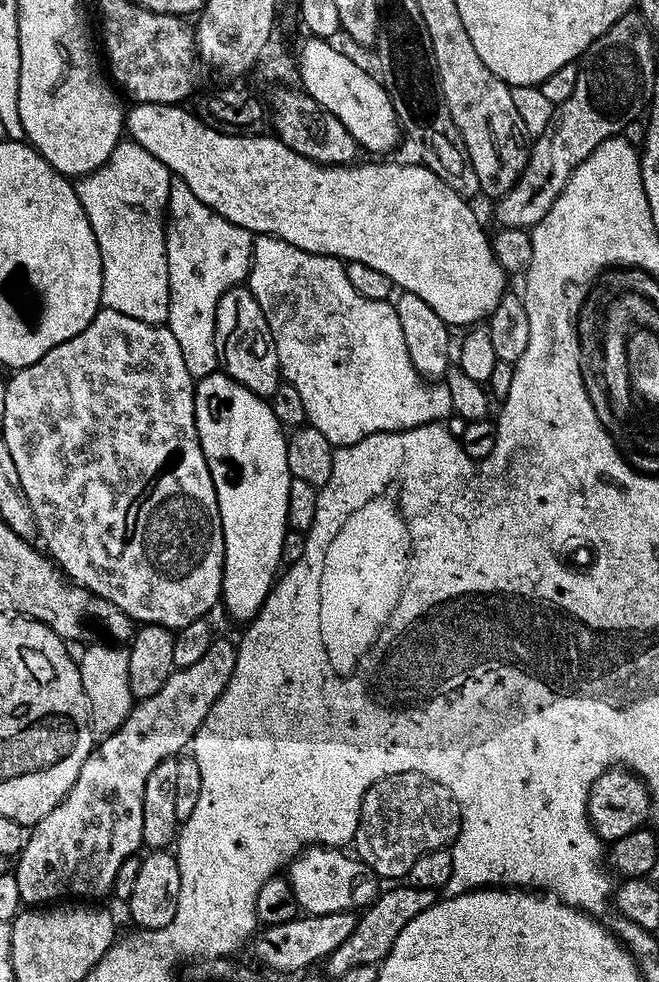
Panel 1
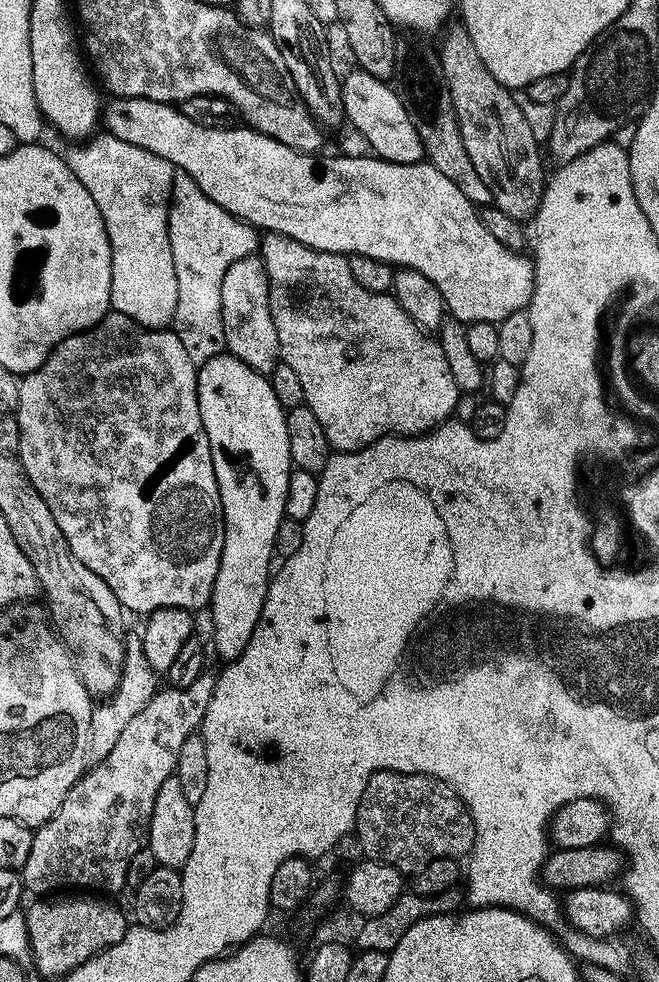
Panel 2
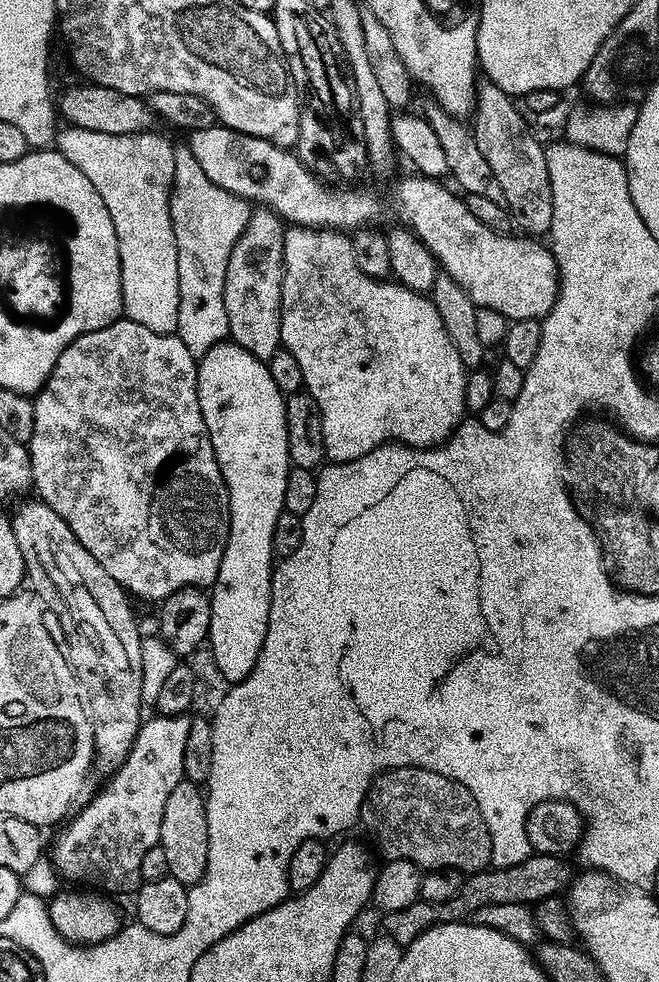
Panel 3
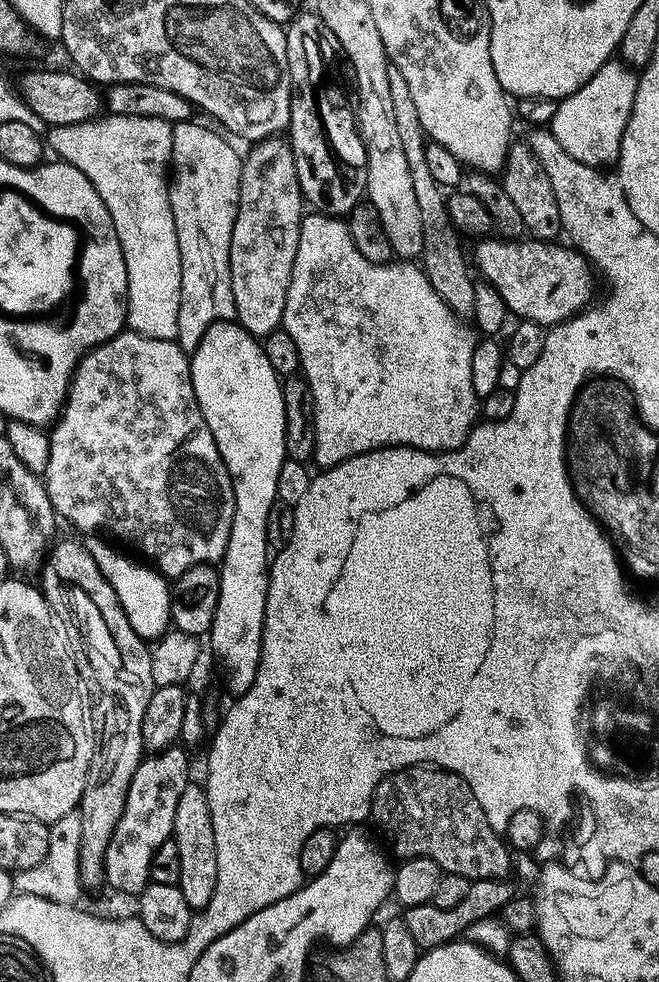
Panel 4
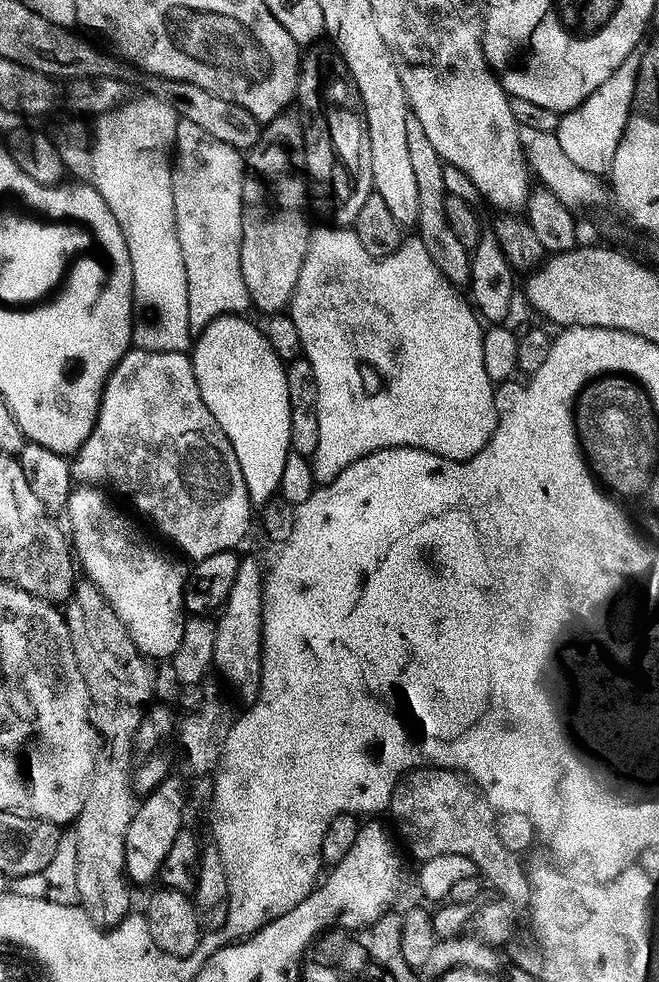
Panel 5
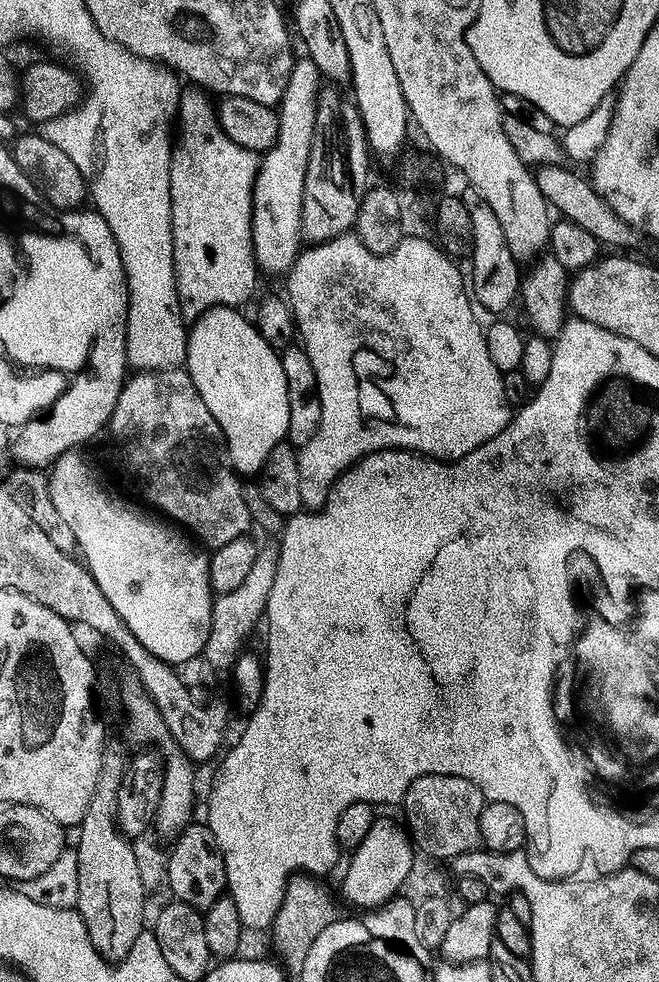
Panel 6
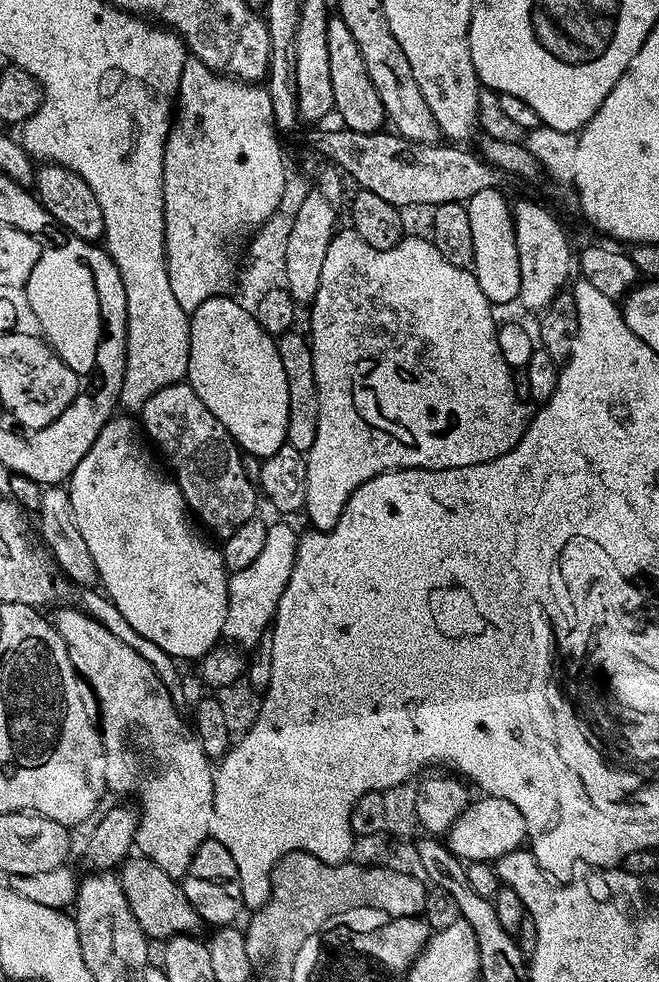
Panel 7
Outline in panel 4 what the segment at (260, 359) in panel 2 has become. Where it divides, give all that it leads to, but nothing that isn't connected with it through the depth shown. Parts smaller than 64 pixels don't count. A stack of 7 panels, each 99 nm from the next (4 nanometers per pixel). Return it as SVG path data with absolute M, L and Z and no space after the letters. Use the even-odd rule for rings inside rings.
M269 138L267 140L257 140L249 148L252 149L249 150L248 156L246 152L240 165L240 209L234 218L234 234L230 238L230 286L234 290L235 323L240 324L251 336L263 338L277 331L284 322L286 290L290 286L290 274L294 270L294 254L298 254L298 234L300 233L300 221L303 220L306 215L306 201L304 195L300 193L298 170L294 162L294 150L287 139Z

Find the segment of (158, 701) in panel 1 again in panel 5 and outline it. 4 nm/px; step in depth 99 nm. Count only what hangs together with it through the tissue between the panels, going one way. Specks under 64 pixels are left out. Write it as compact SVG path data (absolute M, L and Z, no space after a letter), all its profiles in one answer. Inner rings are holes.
M169 775L160 781L158 787L147 793L133 811L130 830L126 830L124 839L124 873L133 885L148 884L159 877L162 858L166 858L174 838L178 838L185 827L183 782L179 775Z

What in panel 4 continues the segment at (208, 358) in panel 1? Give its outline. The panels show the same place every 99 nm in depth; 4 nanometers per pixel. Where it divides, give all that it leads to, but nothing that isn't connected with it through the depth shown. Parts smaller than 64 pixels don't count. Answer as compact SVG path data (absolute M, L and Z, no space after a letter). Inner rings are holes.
M195 119L172 125L172 163L168 197L174 214L174 230L178 234L178 250L182 258L182 294L178 310L178 334L175 341L191 353L202 342L202 336L219 320L235 321L234 290L230 286L230 238L234 234L234 218L240 209L241 153L236 153L215 127L196 124Z

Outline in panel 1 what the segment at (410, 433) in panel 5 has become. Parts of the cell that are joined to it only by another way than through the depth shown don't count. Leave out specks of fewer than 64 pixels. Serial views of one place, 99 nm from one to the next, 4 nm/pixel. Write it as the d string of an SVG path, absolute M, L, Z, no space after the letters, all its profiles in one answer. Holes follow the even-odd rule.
M257 235L252 241L252 269L248 272L246 286L254 294L262 314L266 314L266 322L270 326L270 334L274 338L274 346L278 350L281 377L287 383L292 384L294 390L298 390L298 394L302 398L302 406L306 406L307 423L311 427L322 430L322 434L328 439L329 444L343 446L362 442L362 438L366 438L370 434L401 432L407 428L417 428L423 424L435 424L448 420L453 415L450 390L443 382L429 382L421 376L414 366L414 362L410 360L406 342L402 338L402 322L398 322L395 303L388 300L362 298L362 294L358 294L358 290L354 290L354 286L350 286L350 278L346 278L344 266L345 261L343 260L338 260L334 256L307 252L290 242L278 239L277 236Z

